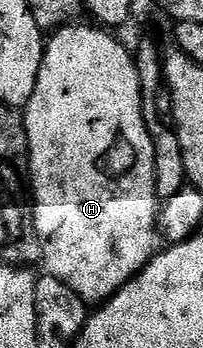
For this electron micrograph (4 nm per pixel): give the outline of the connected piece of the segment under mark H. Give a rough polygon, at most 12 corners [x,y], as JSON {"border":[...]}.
{"border":[[47,40],[28,106],[42,267],[100,305],[157,250],[136,60]]}

